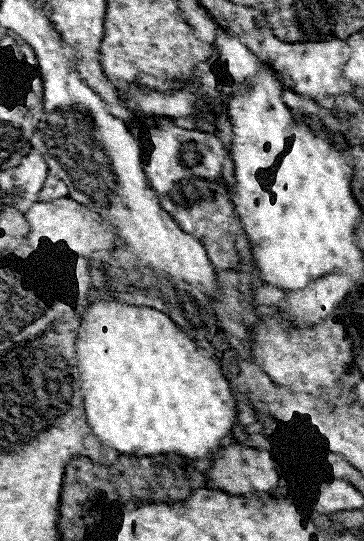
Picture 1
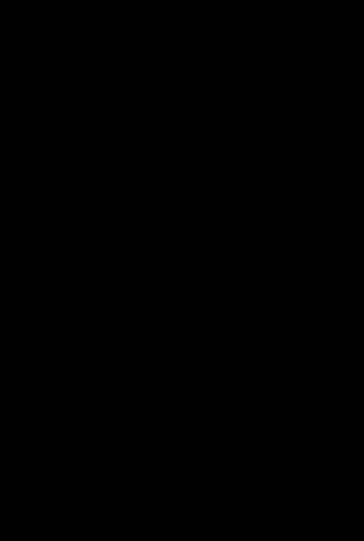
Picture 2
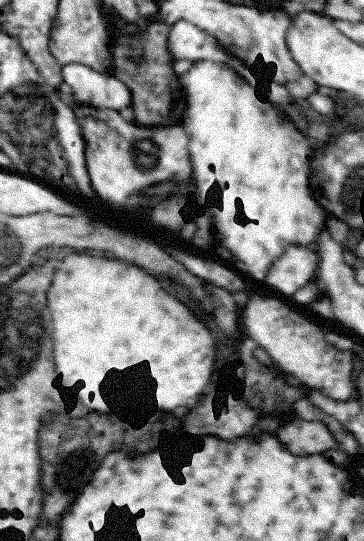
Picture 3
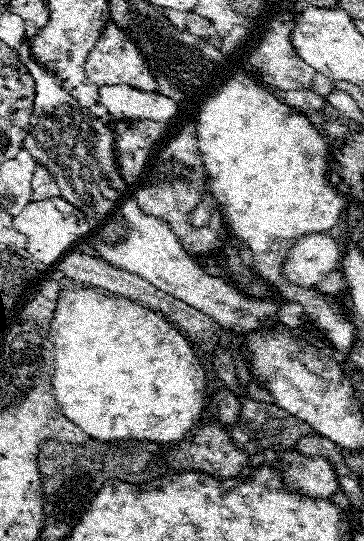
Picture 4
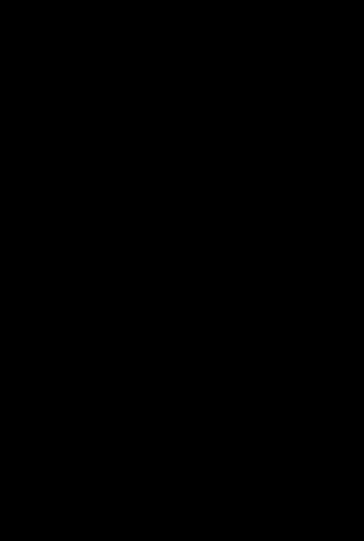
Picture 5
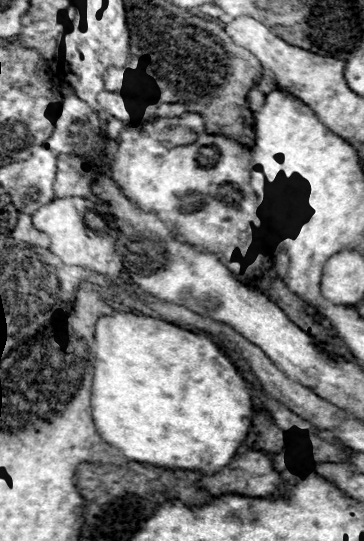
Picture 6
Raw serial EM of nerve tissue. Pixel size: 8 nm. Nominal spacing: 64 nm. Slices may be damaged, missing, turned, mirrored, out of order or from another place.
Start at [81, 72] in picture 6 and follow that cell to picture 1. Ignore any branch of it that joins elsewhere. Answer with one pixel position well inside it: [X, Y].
[76, 6]

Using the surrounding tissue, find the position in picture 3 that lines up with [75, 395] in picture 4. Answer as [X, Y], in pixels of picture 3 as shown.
[75, 365]

